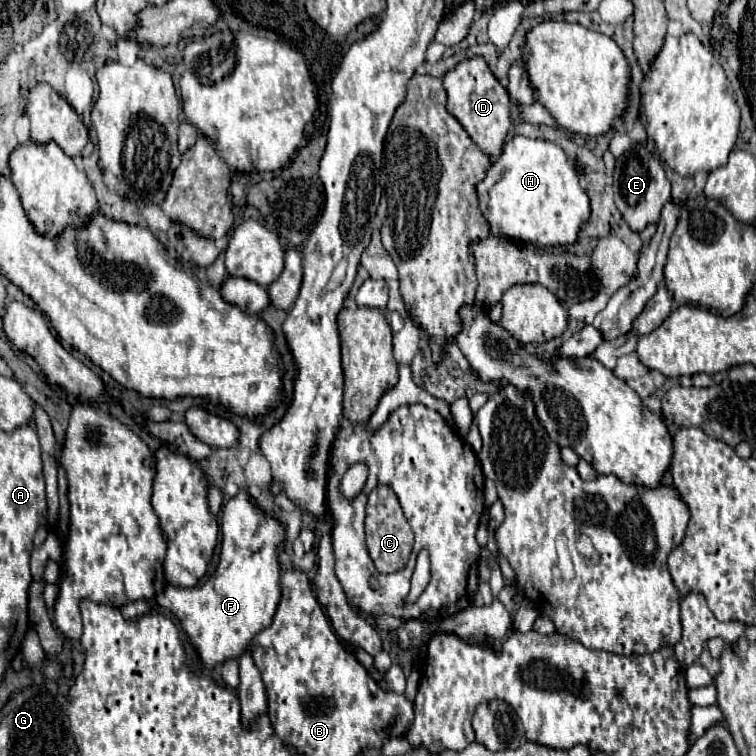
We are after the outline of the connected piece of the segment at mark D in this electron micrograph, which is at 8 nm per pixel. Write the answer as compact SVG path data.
M483 57L467 59L443 77L447 91L447 111L463 125L471 141L489 157L497 159L503 149L507 131L511 129L511 97L507 89L489 71Z

